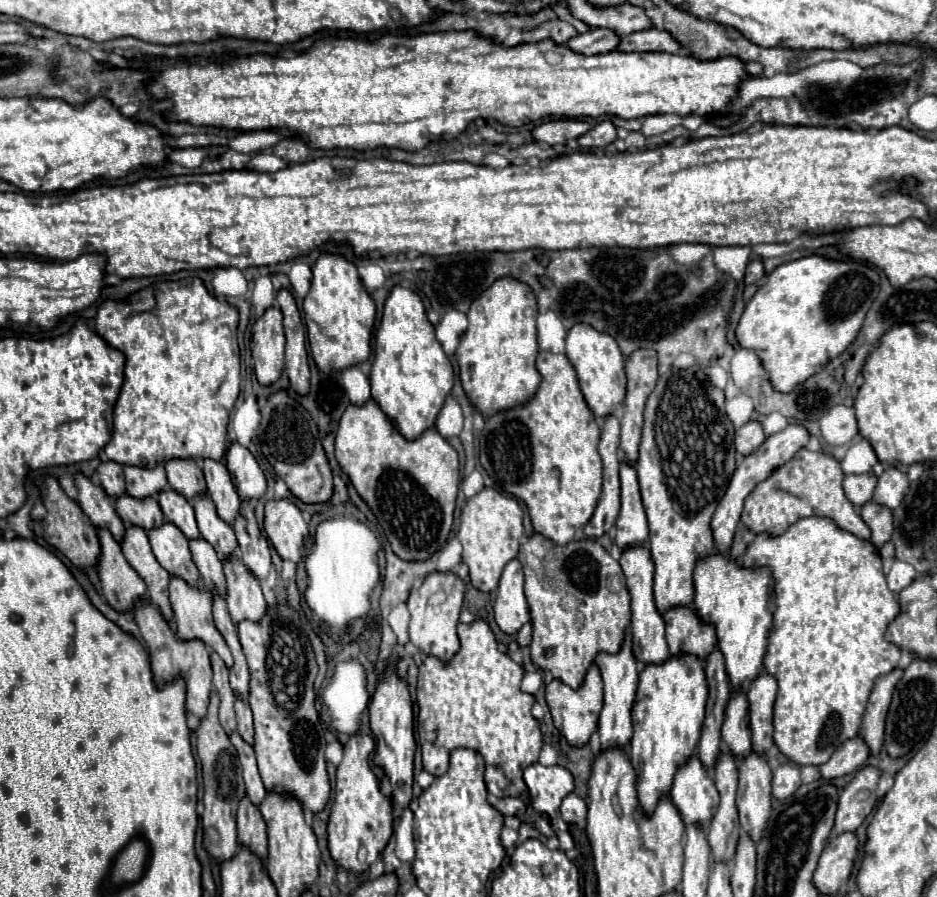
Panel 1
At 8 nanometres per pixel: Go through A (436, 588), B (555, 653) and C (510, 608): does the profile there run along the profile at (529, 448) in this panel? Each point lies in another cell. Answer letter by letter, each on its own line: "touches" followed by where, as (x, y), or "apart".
A: apart
B: touches (551, 541)
C: apart

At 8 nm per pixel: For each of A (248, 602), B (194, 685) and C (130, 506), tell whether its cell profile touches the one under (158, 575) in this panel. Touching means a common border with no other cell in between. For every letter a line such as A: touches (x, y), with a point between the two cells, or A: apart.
A: apart
B: touches (159, 611)
C: touches (137, 526)

